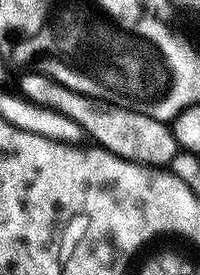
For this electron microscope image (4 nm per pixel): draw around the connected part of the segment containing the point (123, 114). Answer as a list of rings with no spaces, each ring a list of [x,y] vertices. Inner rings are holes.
[[[25,71],[21,76],[24,77],[20,80],[20,88],[18,87],[19,95],[38,106],[57,111],[58,114],[66,114],[66,118],[74,118],[74,122],[82,126],[85,137],[93,145],[105,148],[107,152],[113,152],[123,160],[149,164],[151,168],[171,165],[172,159],[176,157],[176,139],[165,121],[150,118],[133,108],[123,108],[111,102],[98,100],[94,96],[78,94],[62,86],[62,82],[41,72]]]

